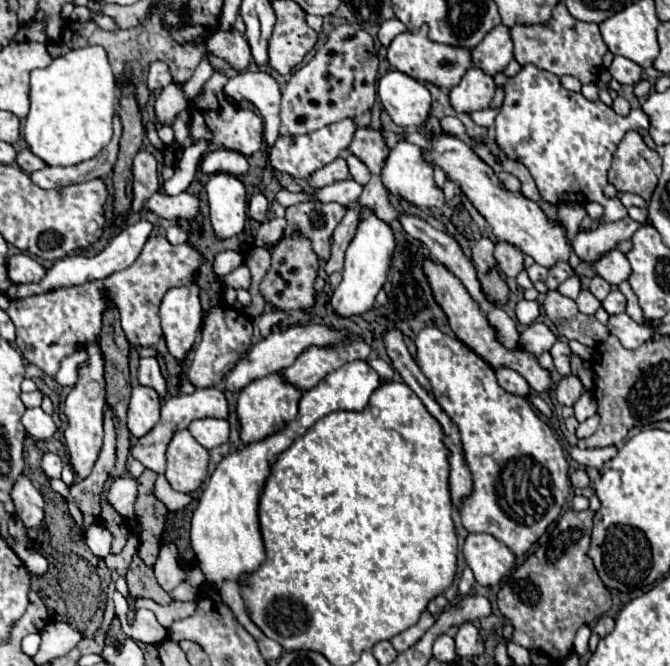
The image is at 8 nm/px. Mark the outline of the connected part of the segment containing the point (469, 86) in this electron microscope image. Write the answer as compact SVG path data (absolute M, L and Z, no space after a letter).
M469 68L461 82L451 88L449 100L457 112L475 112L489 108L495 94L495 82L479 68Z

